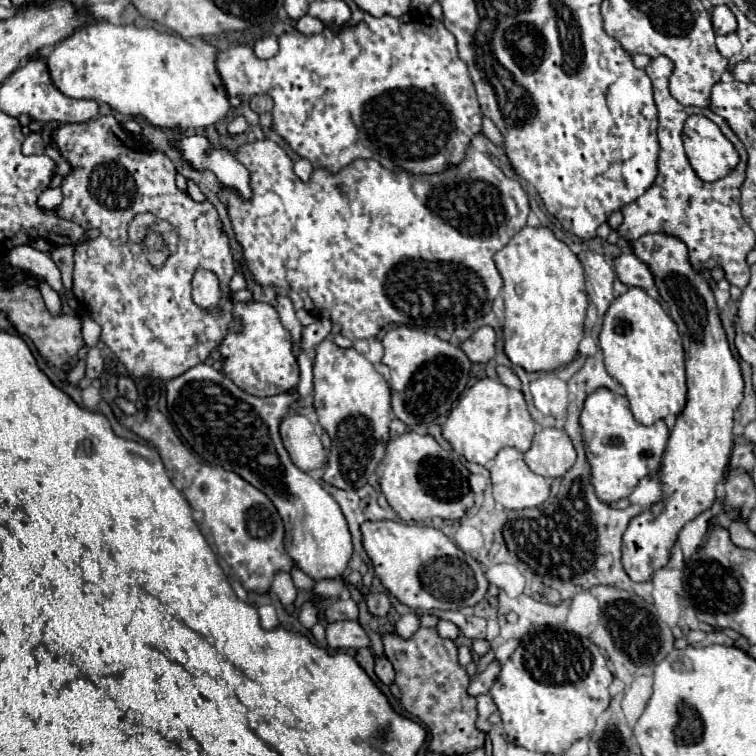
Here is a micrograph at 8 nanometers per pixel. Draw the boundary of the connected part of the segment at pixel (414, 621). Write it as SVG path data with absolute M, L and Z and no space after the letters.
M408 613L408 615L402 615L398 621L396 621L396 633L402 637L402 639L408 639L412 637L420 627L420 619L416 613Z

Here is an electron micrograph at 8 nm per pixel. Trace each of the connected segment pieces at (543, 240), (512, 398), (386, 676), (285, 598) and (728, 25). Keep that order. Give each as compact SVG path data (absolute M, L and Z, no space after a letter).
M524 227L510 243L494 255L496 267L504 279L504 305L506 319L502 327L504 353L506 357L528 373L536 371L556 371L568 365L578 355L578 345L584 337L584 317L588 309L588 297L584 287L584 269L578 257L568 249L566 243L558 241L548 227Z
M484 377L476 385L472 385L449 413L446 423L441 426L444 439L458 455L478 465L486 465L488 461L492 461L502 447L528 451L536 433L536 425L528 413L522 391L510 389L490 377Z
M386 657L375 661L375 673L384 685L390 687L394 683L394 669L392 669L392 665L390 665L390 661Z
M278 573L274 583L272 583L272 591L278 595L278 599L282 601L282 605L290 605L296 599L296 587L290 579L288 573Z
M718 5L712 9L712 25L716 35L726 35L736 31L736 17L726 5Z

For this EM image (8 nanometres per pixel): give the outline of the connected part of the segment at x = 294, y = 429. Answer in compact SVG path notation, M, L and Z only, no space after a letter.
M294 413L284 417L280 423L280 437L298 469L308 473L324 463L326 451L314 431L314 425L304 415Z

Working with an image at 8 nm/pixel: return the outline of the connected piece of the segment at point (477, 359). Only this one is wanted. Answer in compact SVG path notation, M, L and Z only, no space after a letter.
M480 327L468 341L462 343L462 351L472 363L488 363L494 357L496 333L492 327Z

